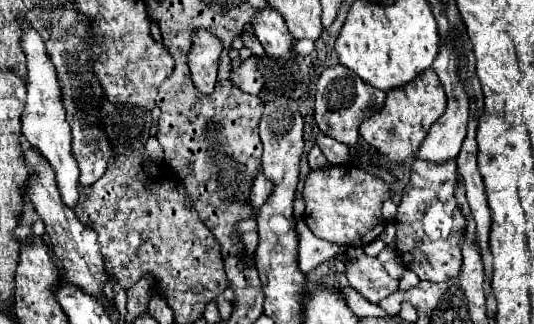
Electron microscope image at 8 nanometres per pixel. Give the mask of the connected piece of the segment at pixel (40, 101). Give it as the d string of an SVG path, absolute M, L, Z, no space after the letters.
M23 22L23 52L27 56L27 106L23 114L23 136L27 142L53 166L57 176L57 186L61 192L63 202L69 208L75 208L79 198L79 166L75 164L75 158L71 156L71 126L65 120L65 108L61 104L61 88L57 84L55 68L45 52L45 44L41 36L31 30L27 22Z

